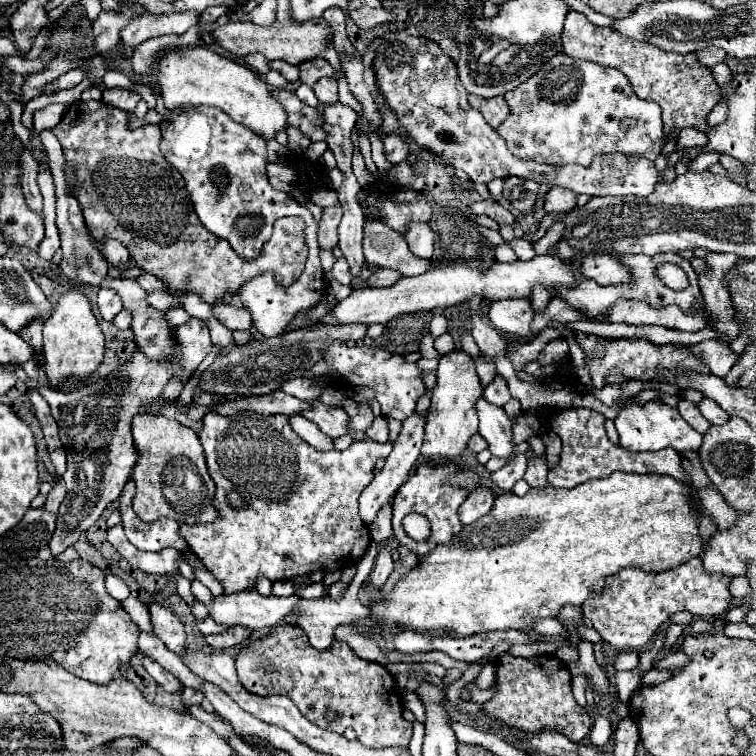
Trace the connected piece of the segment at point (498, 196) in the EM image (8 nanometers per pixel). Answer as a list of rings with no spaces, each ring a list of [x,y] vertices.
[[[495,178],[487,184],[487,187],[493,199],[511,211],[513,207],[503,199],[503,183],[504,181],[501,178]]]

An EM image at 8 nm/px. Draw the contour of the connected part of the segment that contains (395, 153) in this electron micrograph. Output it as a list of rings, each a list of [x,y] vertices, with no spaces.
[[[389,135],[383,143],[385,143],[385,153],[387,153],[387,159],[389,159],[393,165],[401,163],[401,161],[409,155],[409,151],[411,151],[409,143],[407,143],[405,139],[401,139],[399,135]]]

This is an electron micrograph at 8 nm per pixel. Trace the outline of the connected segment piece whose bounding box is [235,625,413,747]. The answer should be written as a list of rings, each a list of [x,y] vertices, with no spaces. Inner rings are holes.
[[[273,625],[271,629],[259,629],[257,635],[253,635],[251,643],[243,647],[235,659],[237,677],[239,683],[255,693],[255,695],[285,695],[289,697],[297,709],[315,725],[321,725],[321,729],[331,729],[335,733],[343,733],[347,727],[351,727],[357,733],[357,739],[365,747],[407,747],[413,735],[413,725],[403,719],[403,705],[401,705],[401,693],[395,685],[395,677],[379,663],[365,661],[353,653],[353,649],[345,641],[335,641],[331,649],[317,651],[309,645],[307,635],[301,627],[295,625]],[[327,709],[333,709],[337,713],[335,721],[327,721],[325,713]]]

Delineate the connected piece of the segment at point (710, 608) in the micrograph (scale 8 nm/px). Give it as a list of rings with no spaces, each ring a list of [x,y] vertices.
[[[693,557],[691,561],[663,573],[621,569],[605,581],[601,593],[591,593],[581,609],[585,619],[593,623],[597,633],[611,647],[617,651],[641,651],[673,613],[689,611],[699,619],[721,617],[733,601],[729,583],[731,577],[723,577],[723,573],[705,573],[701,557]]]

